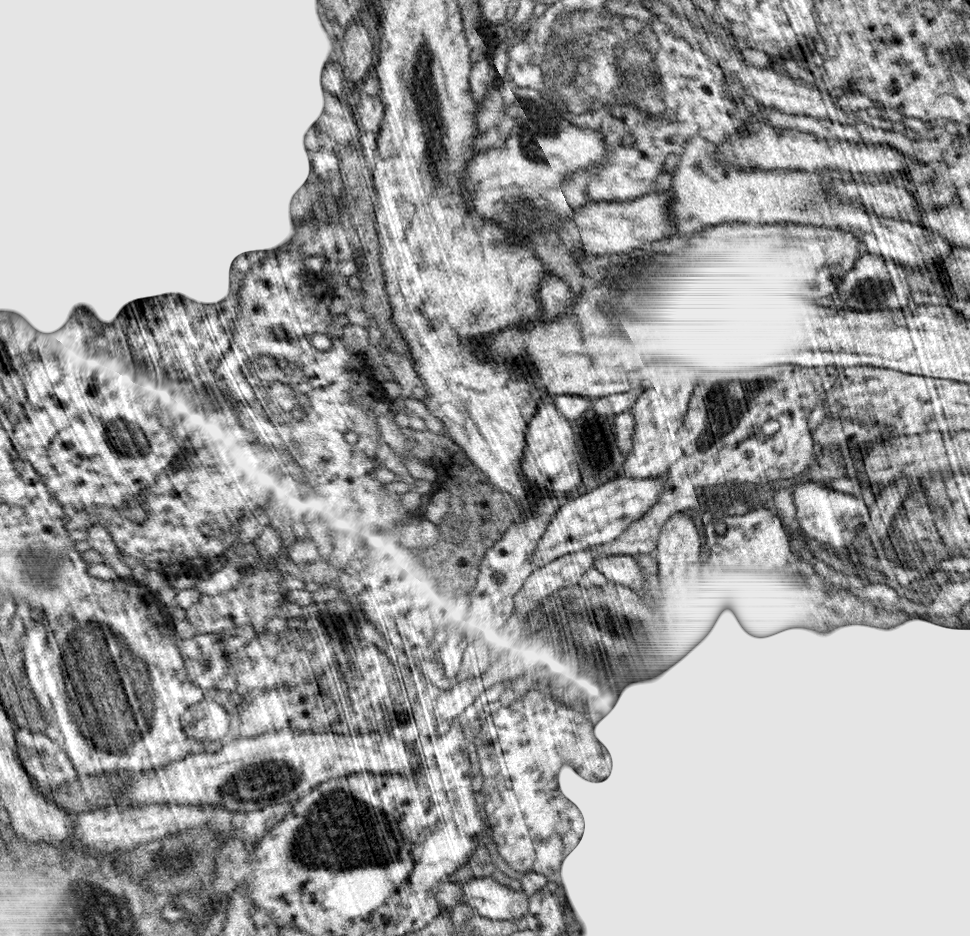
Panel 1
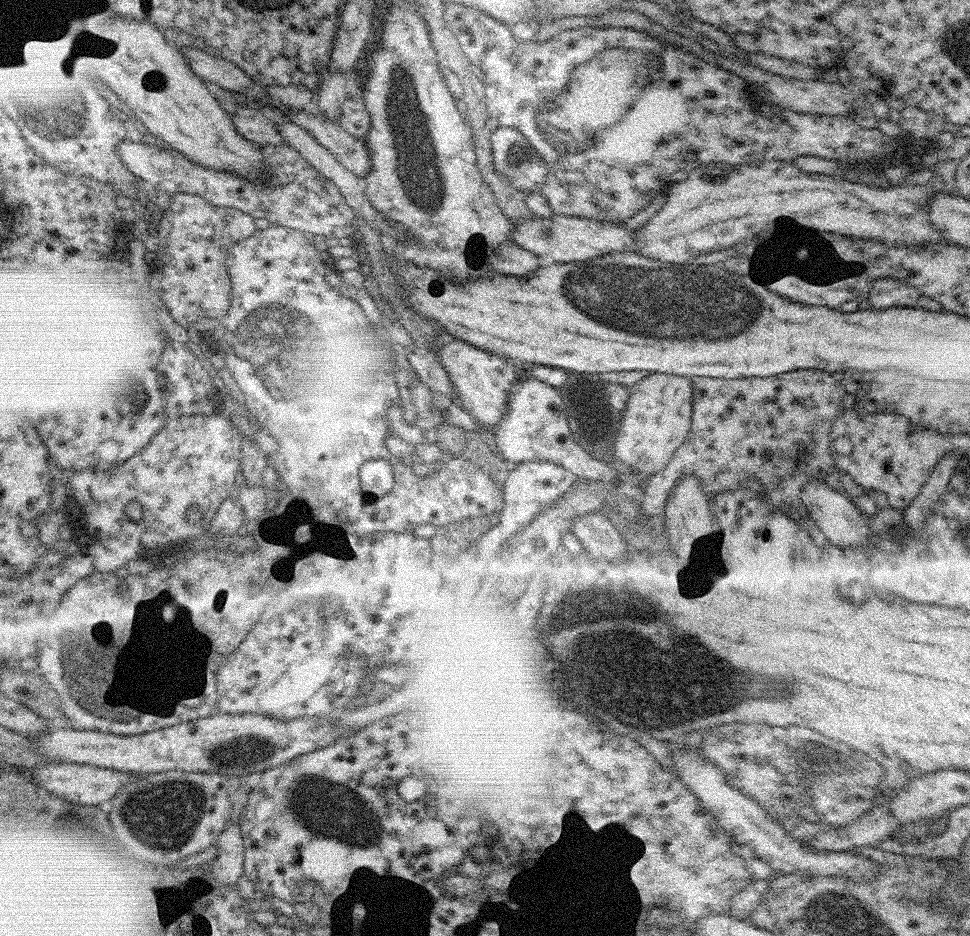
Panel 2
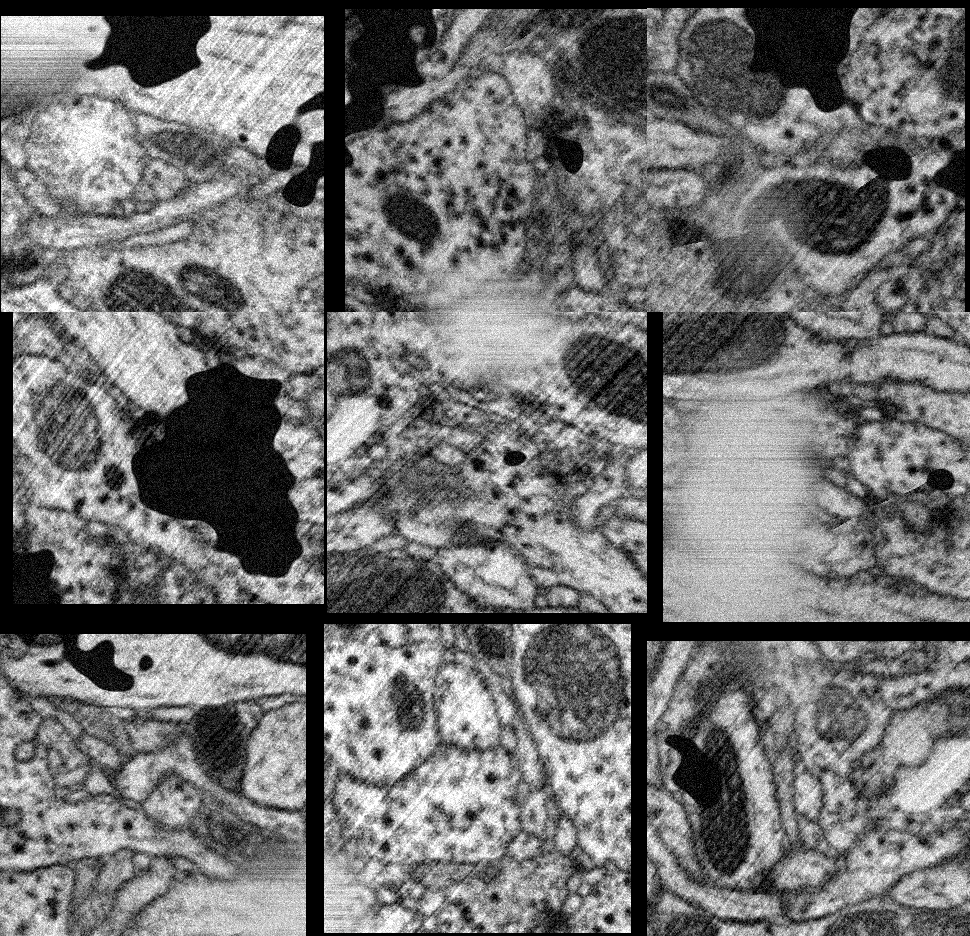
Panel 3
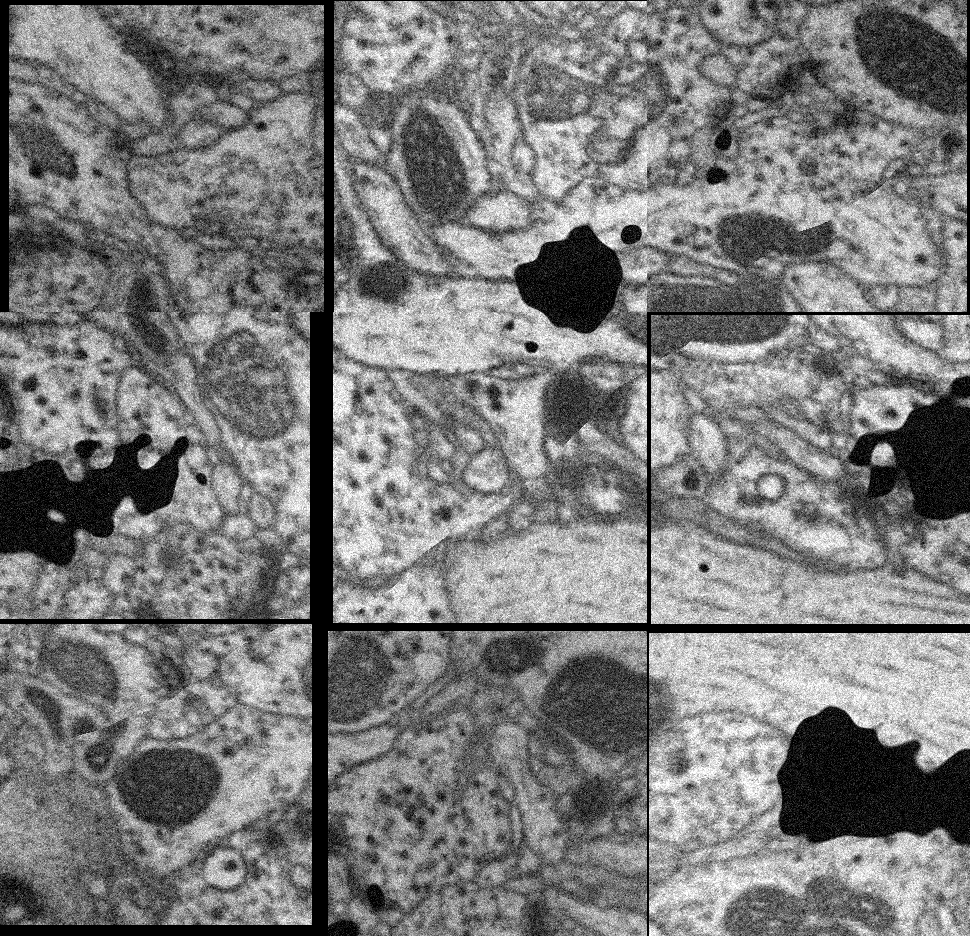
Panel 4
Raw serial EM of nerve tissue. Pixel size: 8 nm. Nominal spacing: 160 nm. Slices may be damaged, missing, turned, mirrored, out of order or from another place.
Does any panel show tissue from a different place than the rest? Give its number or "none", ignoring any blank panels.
none

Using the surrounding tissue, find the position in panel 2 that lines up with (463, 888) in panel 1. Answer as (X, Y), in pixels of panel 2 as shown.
(449, 880)

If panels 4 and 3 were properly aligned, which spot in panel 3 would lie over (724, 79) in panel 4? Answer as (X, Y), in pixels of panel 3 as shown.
(426, 371)

